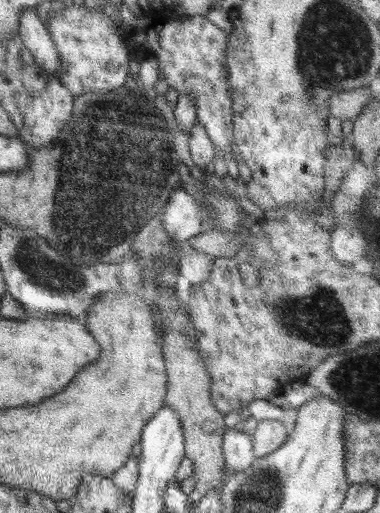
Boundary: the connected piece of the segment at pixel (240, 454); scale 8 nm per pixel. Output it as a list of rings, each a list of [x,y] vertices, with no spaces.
[[[238,427],[226,429],[222,437],[222,449],[227,472],[243,471],[255,461],[252,439],[252,435],[241,431]]]

